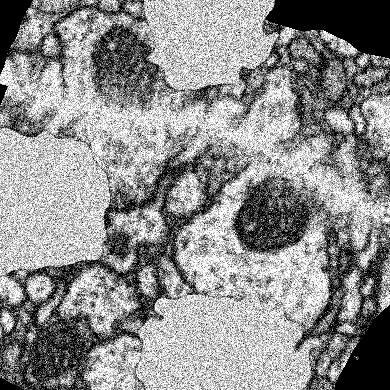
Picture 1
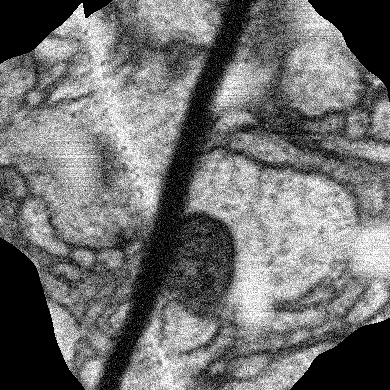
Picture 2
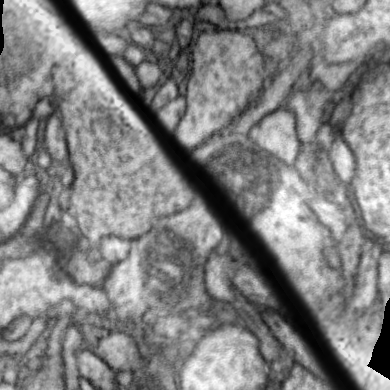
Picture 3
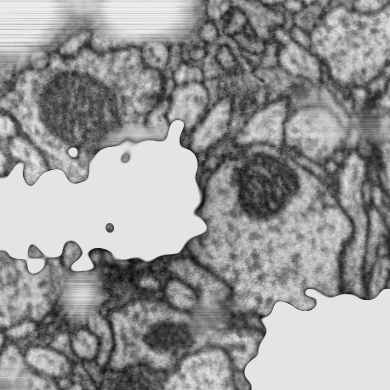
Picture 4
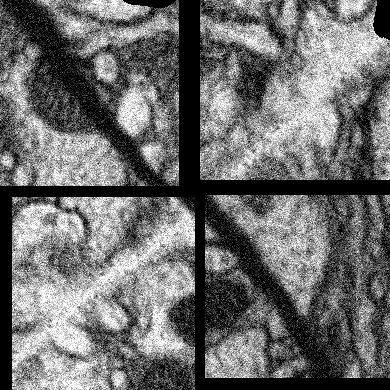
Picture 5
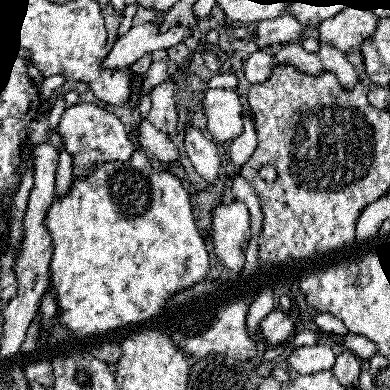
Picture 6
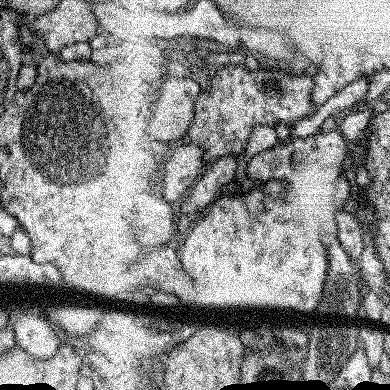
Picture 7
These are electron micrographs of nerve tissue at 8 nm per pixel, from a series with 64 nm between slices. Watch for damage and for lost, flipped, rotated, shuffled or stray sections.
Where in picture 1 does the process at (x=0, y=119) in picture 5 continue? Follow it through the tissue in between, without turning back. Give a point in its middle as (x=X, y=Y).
(x=51, y=46)

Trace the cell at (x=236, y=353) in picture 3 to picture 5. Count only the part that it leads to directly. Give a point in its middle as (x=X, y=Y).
(x=233, y=373)

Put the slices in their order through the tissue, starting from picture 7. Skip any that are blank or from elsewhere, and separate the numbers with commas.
7, 5, 6, 4, 1, 2, 3

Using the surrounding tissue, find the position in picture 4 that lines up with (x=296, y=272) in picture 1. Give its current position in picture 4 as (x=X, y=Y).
(x=312, y=220)

